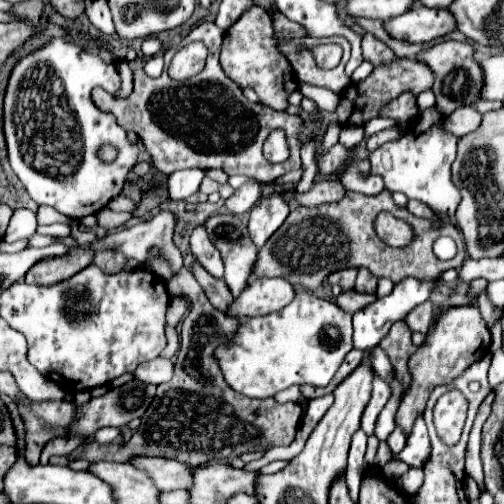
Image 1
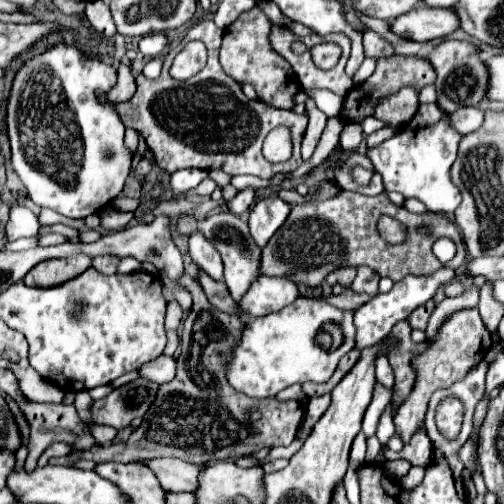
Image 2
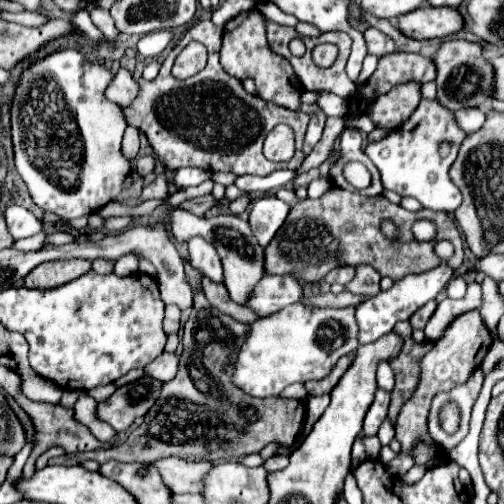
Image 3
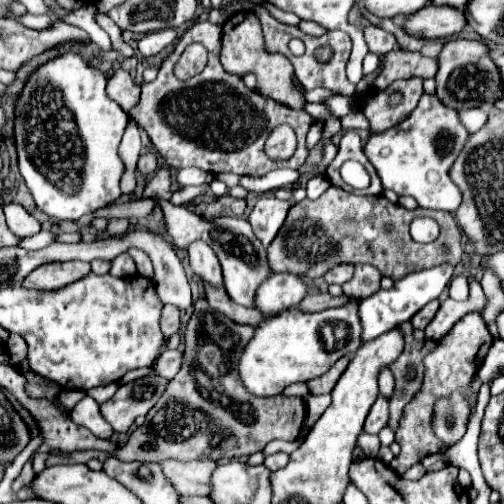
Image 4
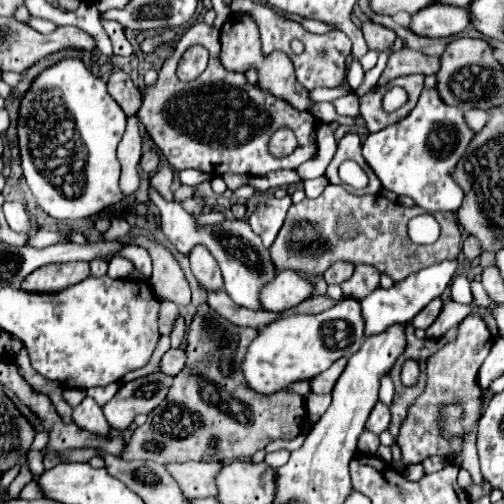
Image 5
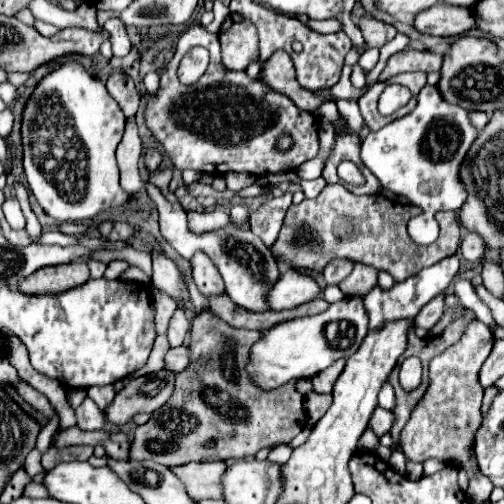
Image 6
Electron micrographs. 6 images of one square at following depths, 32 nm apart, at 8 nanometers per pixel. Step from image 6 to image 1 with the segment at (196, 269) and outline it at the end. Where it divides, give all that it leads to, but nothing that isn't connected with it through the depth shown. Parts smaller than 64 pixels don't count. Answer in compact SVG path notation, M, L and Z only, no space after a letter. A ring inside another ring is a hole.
M198 224L192 232L192 238L190 238L190 248L194 252L194 258L214 276L214 278L222 278L224 274L224 264L222 264L222 258L220 258L220 252L218 248L212 244L212 240L208 238L208 232L206 232L206 226L204 224Z

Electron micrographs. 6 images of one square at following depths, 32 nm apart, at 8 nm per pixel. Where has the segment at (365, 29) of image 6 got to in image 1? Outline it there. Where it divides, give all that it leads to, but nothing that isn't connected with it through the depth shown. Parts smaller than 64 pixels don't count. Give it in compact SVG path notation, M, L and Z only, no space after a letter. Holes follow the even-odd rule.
M364 34L364 38L362 38L362 56L366 62L370 62L374 66L390 64L394 60L394 52L370 34Z

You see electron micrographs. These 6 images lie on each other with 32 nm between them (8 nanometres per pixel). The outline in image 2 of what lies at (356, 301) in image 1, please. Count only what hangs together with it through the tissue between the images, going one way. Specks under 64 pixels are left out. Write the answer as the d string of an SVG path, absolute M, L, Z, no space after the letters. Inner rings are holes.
M344 290L342 294L338 294L338 296L328 296L328 298L324 298L328 304L332 304L332 306L338 306L338 308L342 308L342 310L356 310L356 308L360 308L362 304L366 304L368 300L370 300L370 296L366 296L366 294L356 294L356 292L352 292L352 290Z

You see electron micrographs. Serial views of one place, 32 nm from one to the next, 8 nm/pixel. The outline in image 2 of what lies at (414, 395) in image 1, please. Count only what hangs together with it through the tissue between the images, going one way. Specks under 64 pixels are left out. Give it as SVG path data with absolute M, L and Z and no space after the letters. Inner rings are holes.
M478 308L452 312L442 322L436 336L428 340L428 348L422 354L412 358L412 368L416 372L416 382L414 382L414 388L412 388L410 396L400 404L400 408L394 416L396 430L400 432L404 442L410 442L416 426L422 424L424 412L428 408L428 400L430 400L432 392L436 388L448 388L452 382L460 380L460 376L464 376L464 372L468 372L468 368L472 368L472 364L478 364L486 356L490 346L492 346L492 336L484 326L484 322L478 314Z

